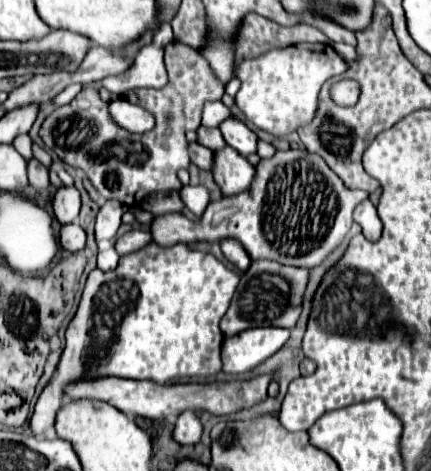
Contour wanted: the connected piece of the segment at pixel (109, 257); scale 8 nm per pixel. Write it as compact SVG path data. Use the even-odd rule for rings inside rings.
M108 248L104 252L98 252L98 268L100 270L104 270L104 272L106 270L116 270L118 262L120 262L120 254L114 248Z

